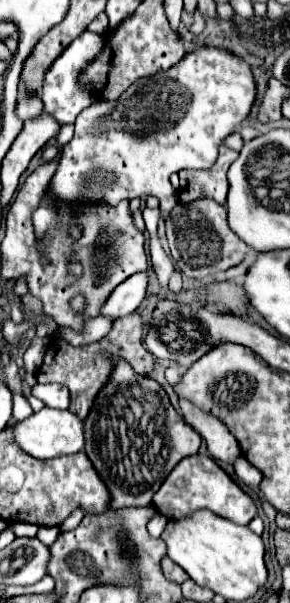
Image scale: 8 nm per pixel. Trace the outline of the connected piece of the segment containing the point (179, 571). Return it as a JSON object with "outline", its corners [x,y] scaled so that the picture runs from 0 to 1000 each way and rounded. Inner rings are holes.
{"outline":[[[576,922],[555,929],[555,939],[562,939],[562,952],[569,952],[576,962],[590,962],[590,965],[631,968],[631,965],[652,959],[645,949],[638,949],[624,939],[610,939],[603,932],[590,932]]]}

